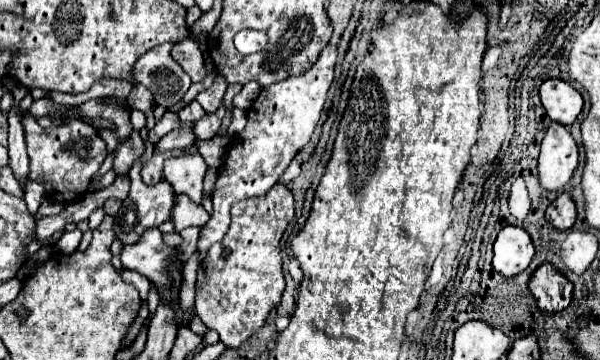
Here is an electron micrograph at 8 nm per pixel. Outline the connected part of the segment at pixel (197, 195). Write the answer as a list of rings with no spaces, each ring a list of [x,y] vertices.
[[[199,151],[185,153],[179,157],[171,157],[165,161],[163,177],[171,183],[175,193],[189,195],[191,201],[201,203],[203,195],[203,175],[207,171],[207,163]]]

